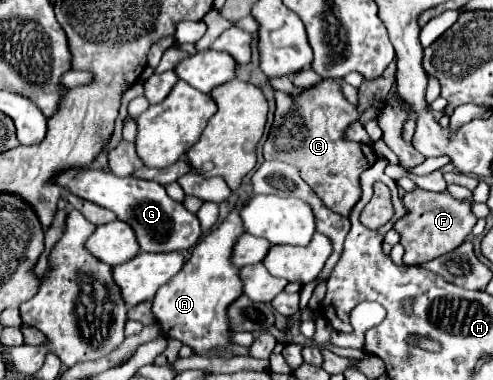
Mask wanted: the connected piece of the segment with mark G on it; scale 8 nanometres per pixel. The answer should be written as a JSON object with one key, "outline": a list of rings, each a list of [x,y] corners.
{"outline":[[[66,168],[58,172],[58,186],[66,192],[98,204],[106,210],[112,210],[118,220],[134,228],[136,240],[144,252],[182,252],[192,248],[202,232],[196,214],[188,212],[180,202],[174,202],[166,196],[162,184],[140,178],[118,178],[112,172],[88,170],[88,168]]]}

